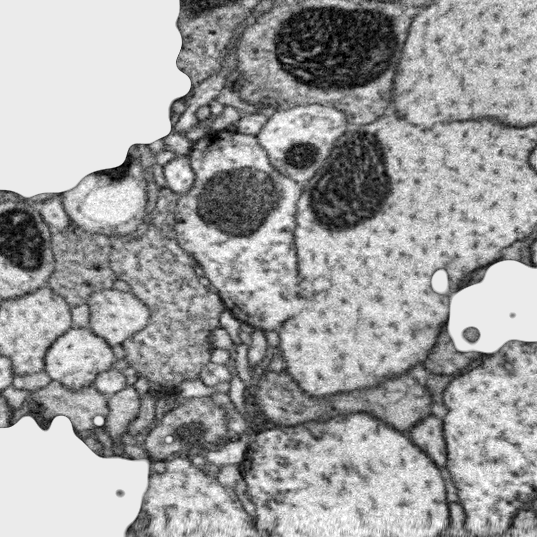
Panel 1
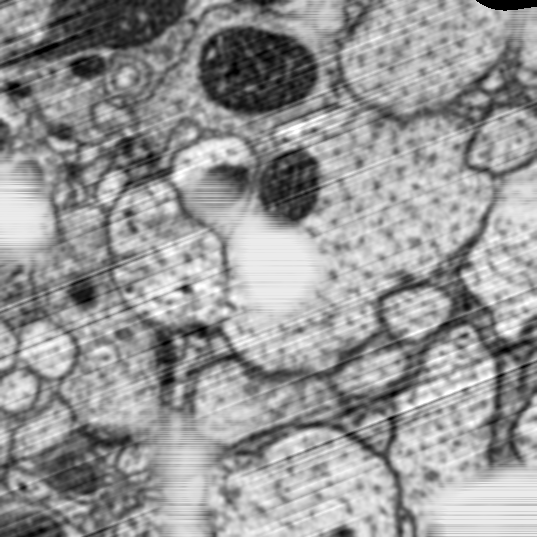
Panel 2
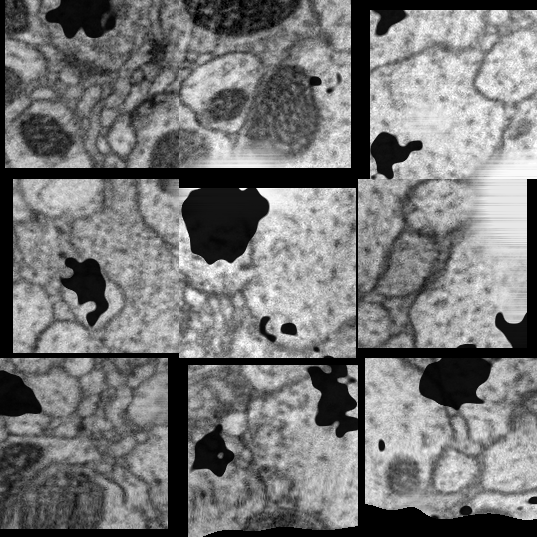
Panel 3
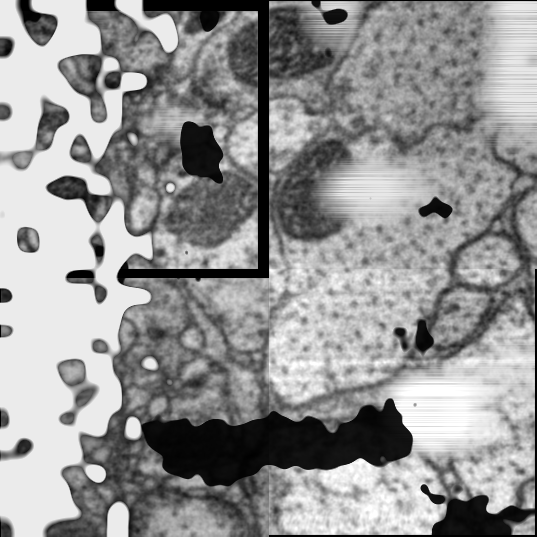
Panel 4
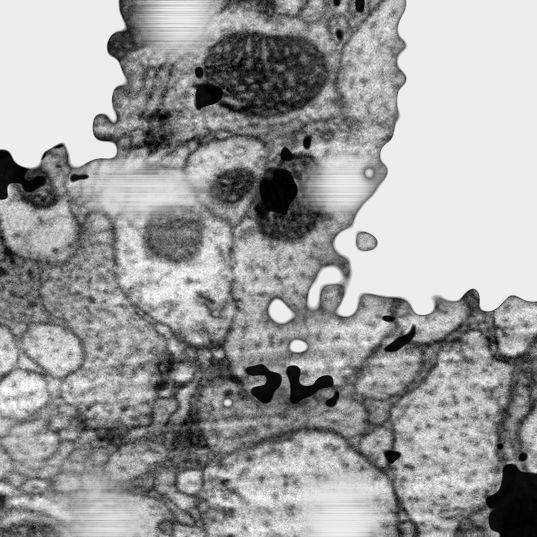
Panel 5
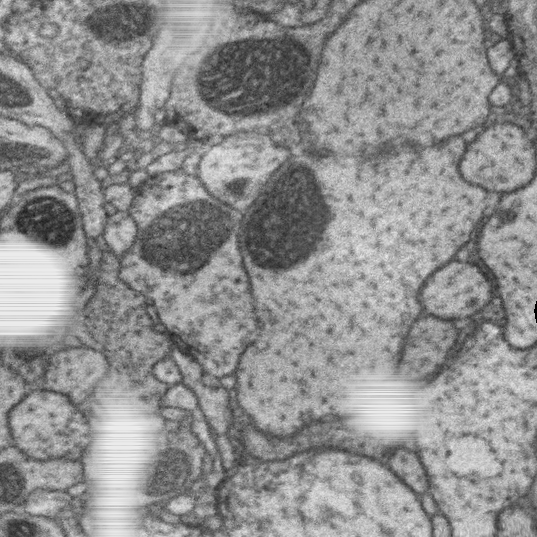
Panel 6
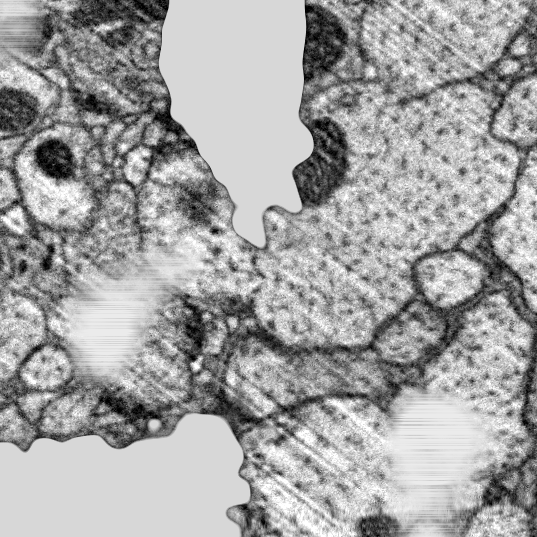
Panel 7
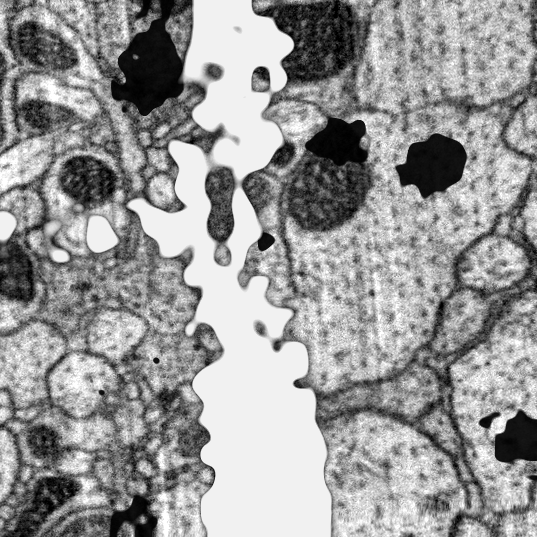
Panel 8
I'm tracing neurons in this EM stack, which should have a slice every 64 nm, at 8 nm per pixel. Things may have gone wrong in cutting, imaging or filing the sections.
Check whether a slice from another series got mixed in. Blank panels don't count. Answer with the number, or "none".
none

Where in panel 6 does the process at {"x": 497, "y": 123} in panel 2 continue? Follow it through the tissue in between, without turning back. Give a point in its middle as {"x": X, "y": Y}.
{"x": 503, "y": 160}

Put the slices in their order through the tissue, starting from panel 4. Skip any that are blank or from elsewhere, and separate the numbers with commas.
4, 6, 8, 1, 3, 5, 7, 2

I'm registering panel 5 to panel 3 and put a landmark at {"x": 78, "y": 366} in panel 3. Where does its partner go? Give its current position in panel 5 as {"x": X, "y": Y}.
{"x": 59, "y": 423}

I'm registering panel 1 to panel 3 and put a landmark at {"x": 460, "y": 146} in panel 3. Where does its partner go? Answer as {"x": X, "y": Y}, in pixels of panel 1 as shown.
{"x": 504, "y": 215}

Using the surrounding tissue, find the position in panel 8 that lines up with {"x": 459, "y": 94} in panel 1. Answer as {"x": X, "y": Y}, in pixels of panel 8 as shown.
{"x": 427, "y": 75}

